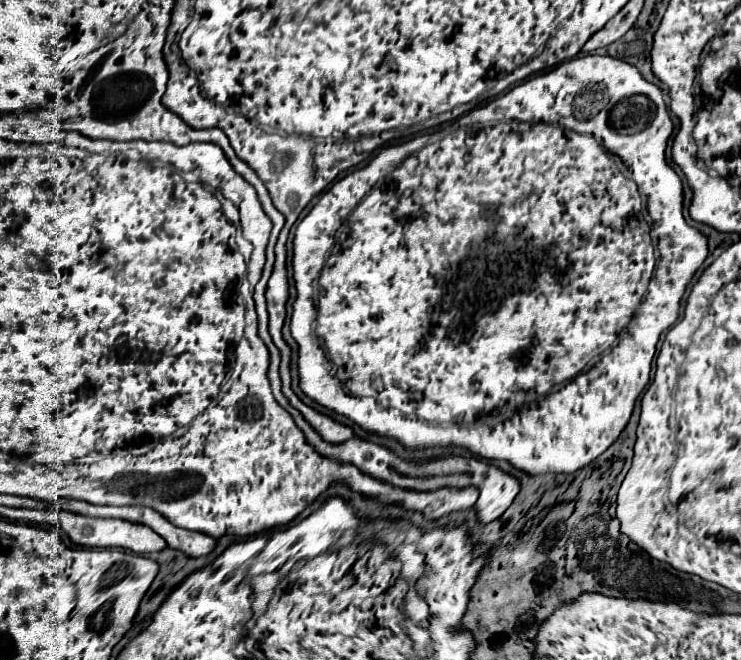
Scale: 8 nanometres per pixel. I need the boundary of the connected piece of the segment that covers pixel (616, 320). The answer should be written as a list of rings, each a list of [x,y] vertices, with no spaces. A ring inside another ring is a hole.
[[[583,54],[577,58],[565,60],[543,74],[537,74],[535,78],[529,78],[523,84],[517,84],[507,94],[501,94],[491,102],[471,110],[469,114],[455,120],[453,128],[445,128],[435,134],[418,135],[407,142],[383,148],[367,166],[357,168],[347,176],[343,176],[341,180],[337,180],[319,198],[319,202],[311,208],[311,212],[299,222],[295,240],[293,240],[291,264],[293,264],[297,298],[293,302],[290,330],[299,346],[297,368],[299,368],[299,388],[303,390],[303,394],[315,400],[317,404],[321,404],[323,408],[333,410],[335,414],[355,422],[365,432],[373,432],[377,436],[397,440],[407,450],[461,446],[469,450],[471,456],[475,458],[507,460],[513,468],[525,472],[527,476],[541,476],[547,472],[573,474],[579,468],[585,468],[587,464],[591,464],[621,436],[623,428],[627,426],[631,412],[635,408],[635,402],[649,382],[651,360],[657,350],[659,336],[675,324],[679,316],[679,300],[683,298],[685,288],[693,278],[695,270],[707,258],[707,238],[697,228],[685,222],[683,184],[679,176],[665,162],[665,148],[667,148],[669,136],[673,134],[673,128],[675,128],[673,120],[663,100],[663,90],[653,82],[647,82],[633,64],[627,64],[613,56]],[[635,94],[645,94],[649,100],[655,100],[655,106],[659,108],[657,126],[651,126],[651,130],[637,132],[635,136],[619,136],[611,132],[611,128],[607,128],[607,112],[611,110],[611,104],[615,104],[615,100],[623,100],[623,96],[635,96]],[[577,136],[583,136],[583,144],[579,146],[577,146]],[[617,158],[621,158],[629,166],[631,178],[639,184],[639,192],[643,192],[643,196],[647,198],[647,210],[655,220],[653,238],[657,238],[657,248],[661,256],[657,268],[655,268],[653,244],[649,238],[649,224],[645,220],[643,208],[639,208],[643,206],[641,196],[637,192],[635,182],[621,172]],[[597,356],[603,356],[603,360],[599,360],[593,368],[583,372],[587,364]],[[475,416],[483,418],[485,422],[495,420],[495,424],[481,424],[481,420],[475,420],[475,422],[469,422],[467,428],[459,428],[459,424]],[[423,420],[437,422],[437,424],[451,424],[451,428],[435,428],[435,424],[423,424]]]

